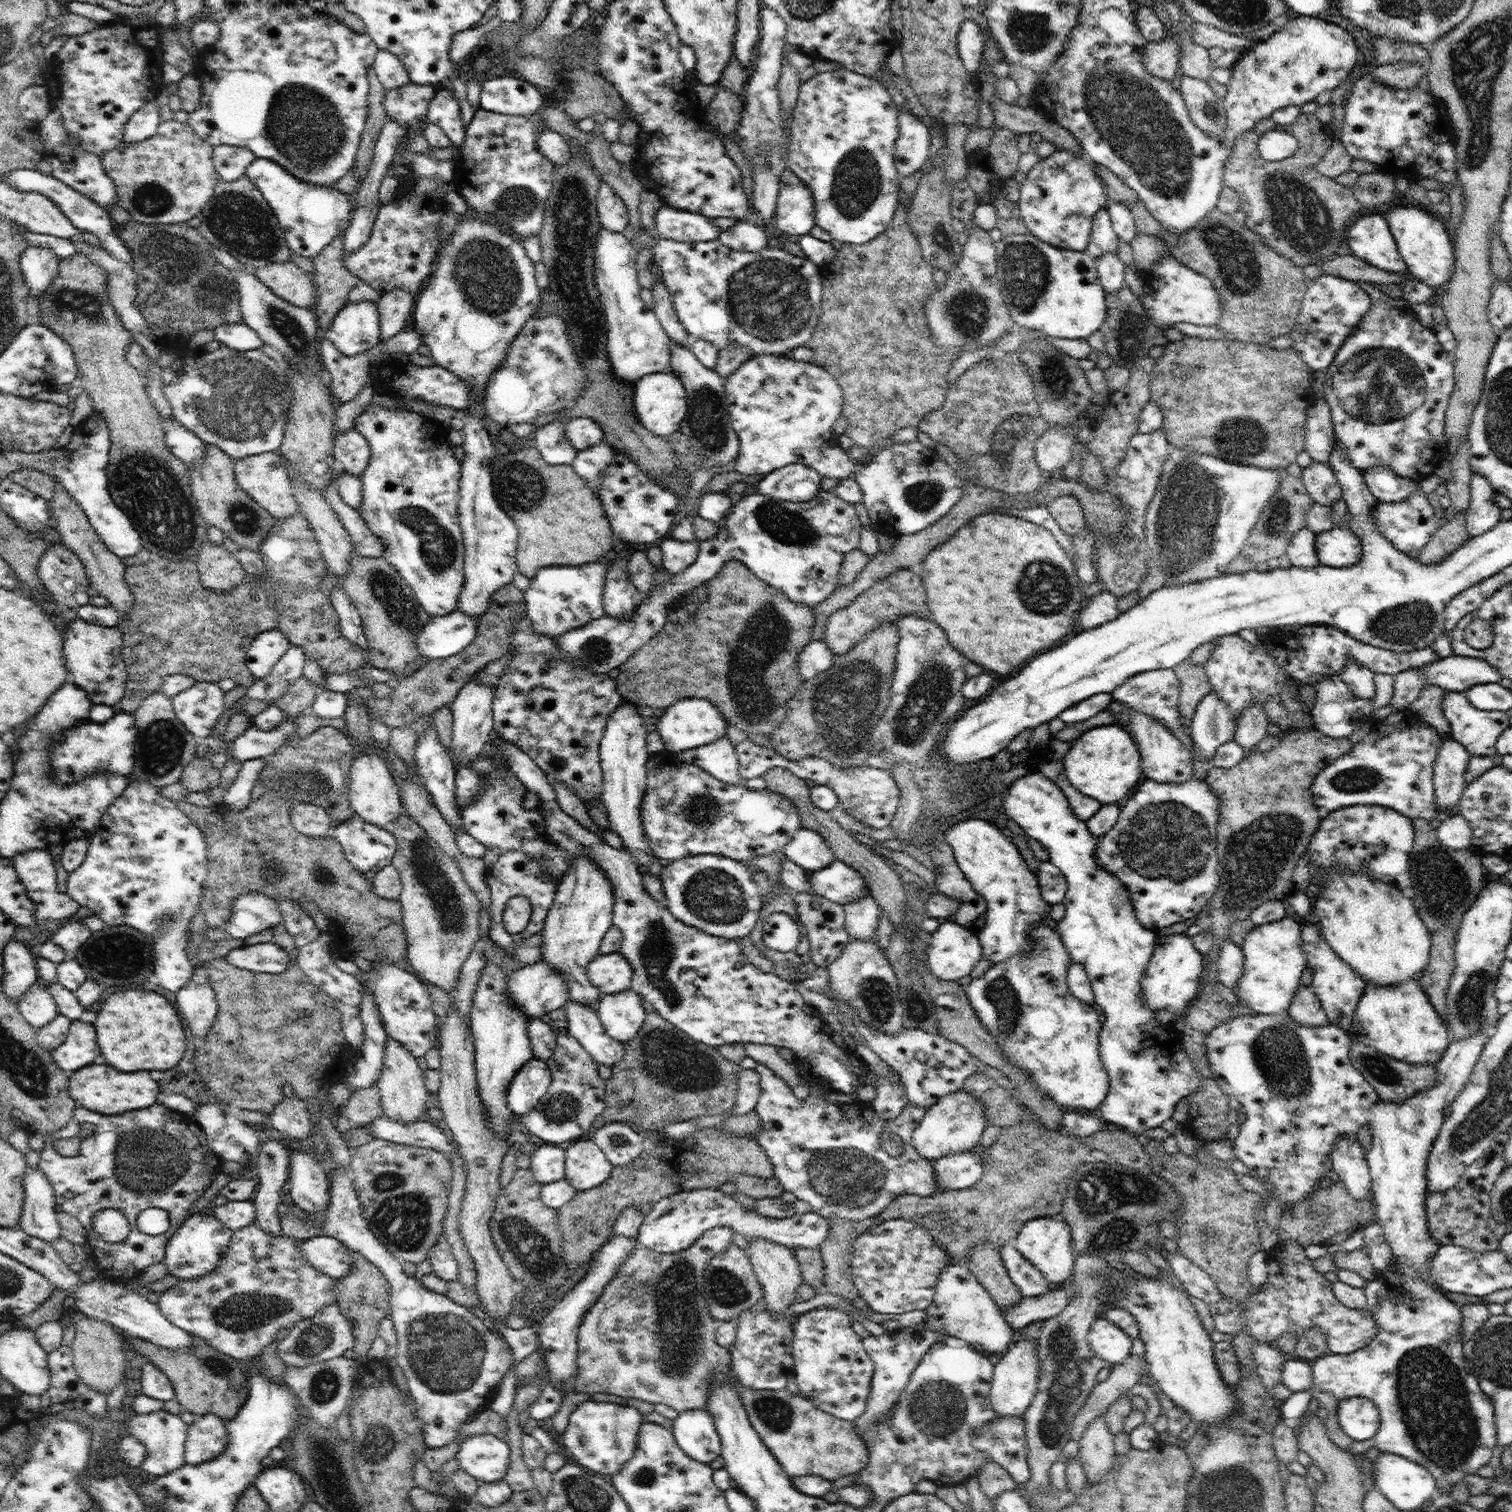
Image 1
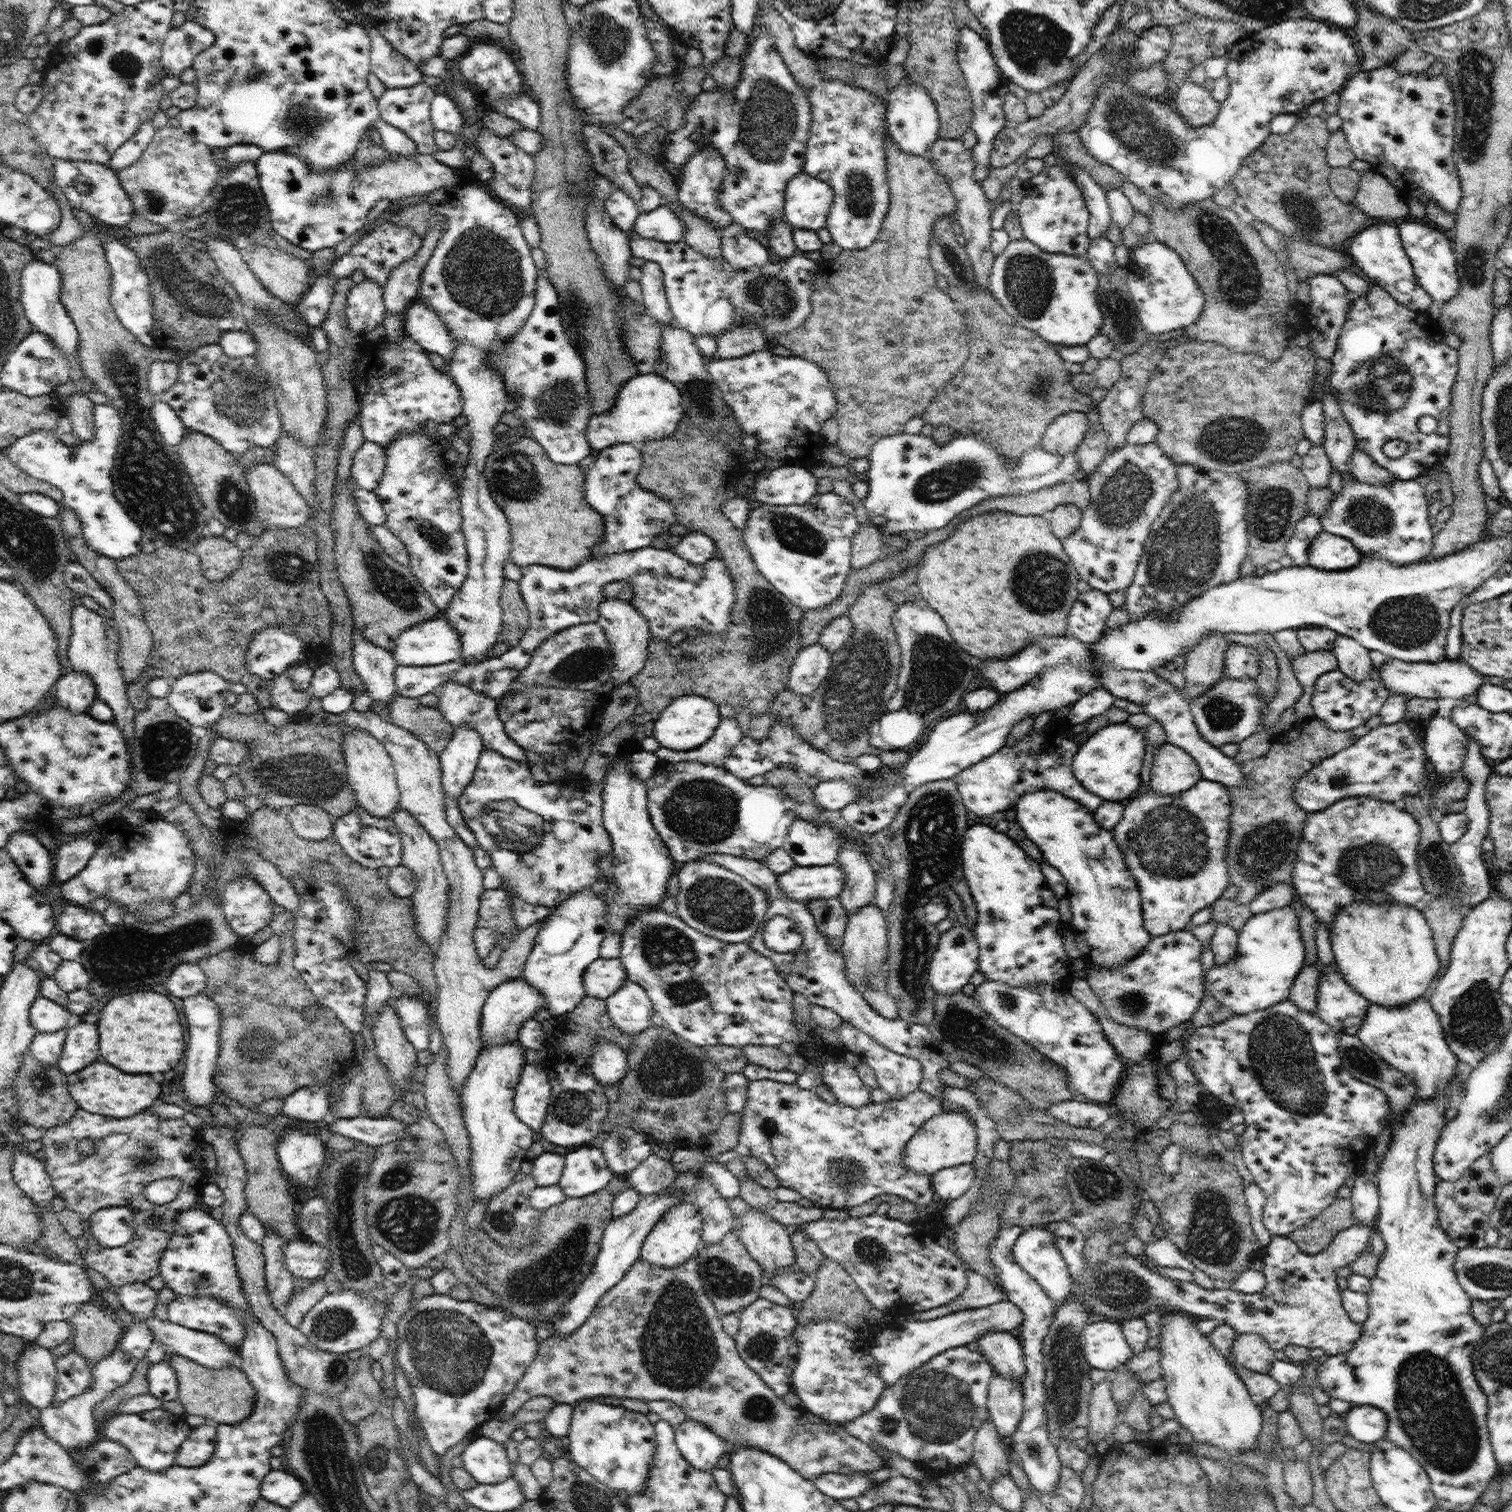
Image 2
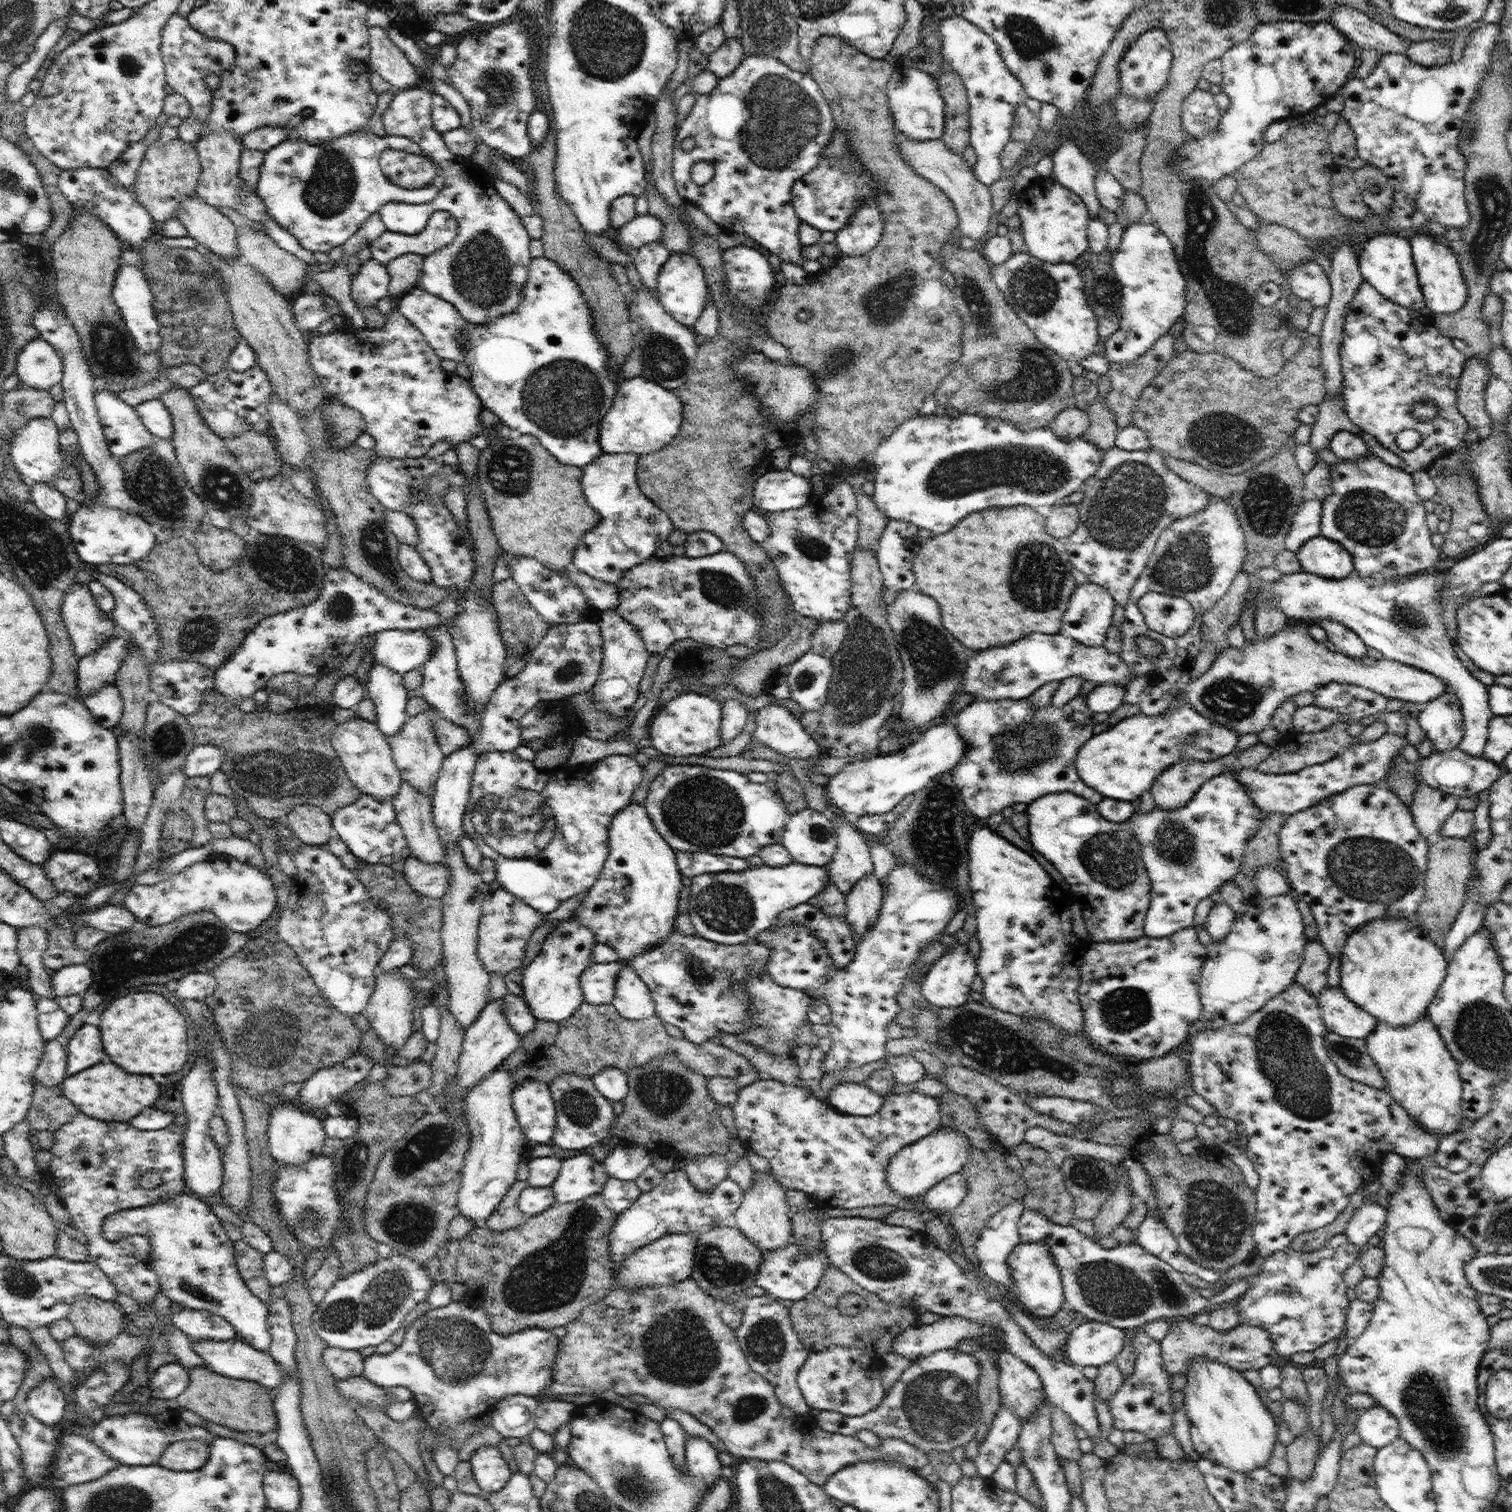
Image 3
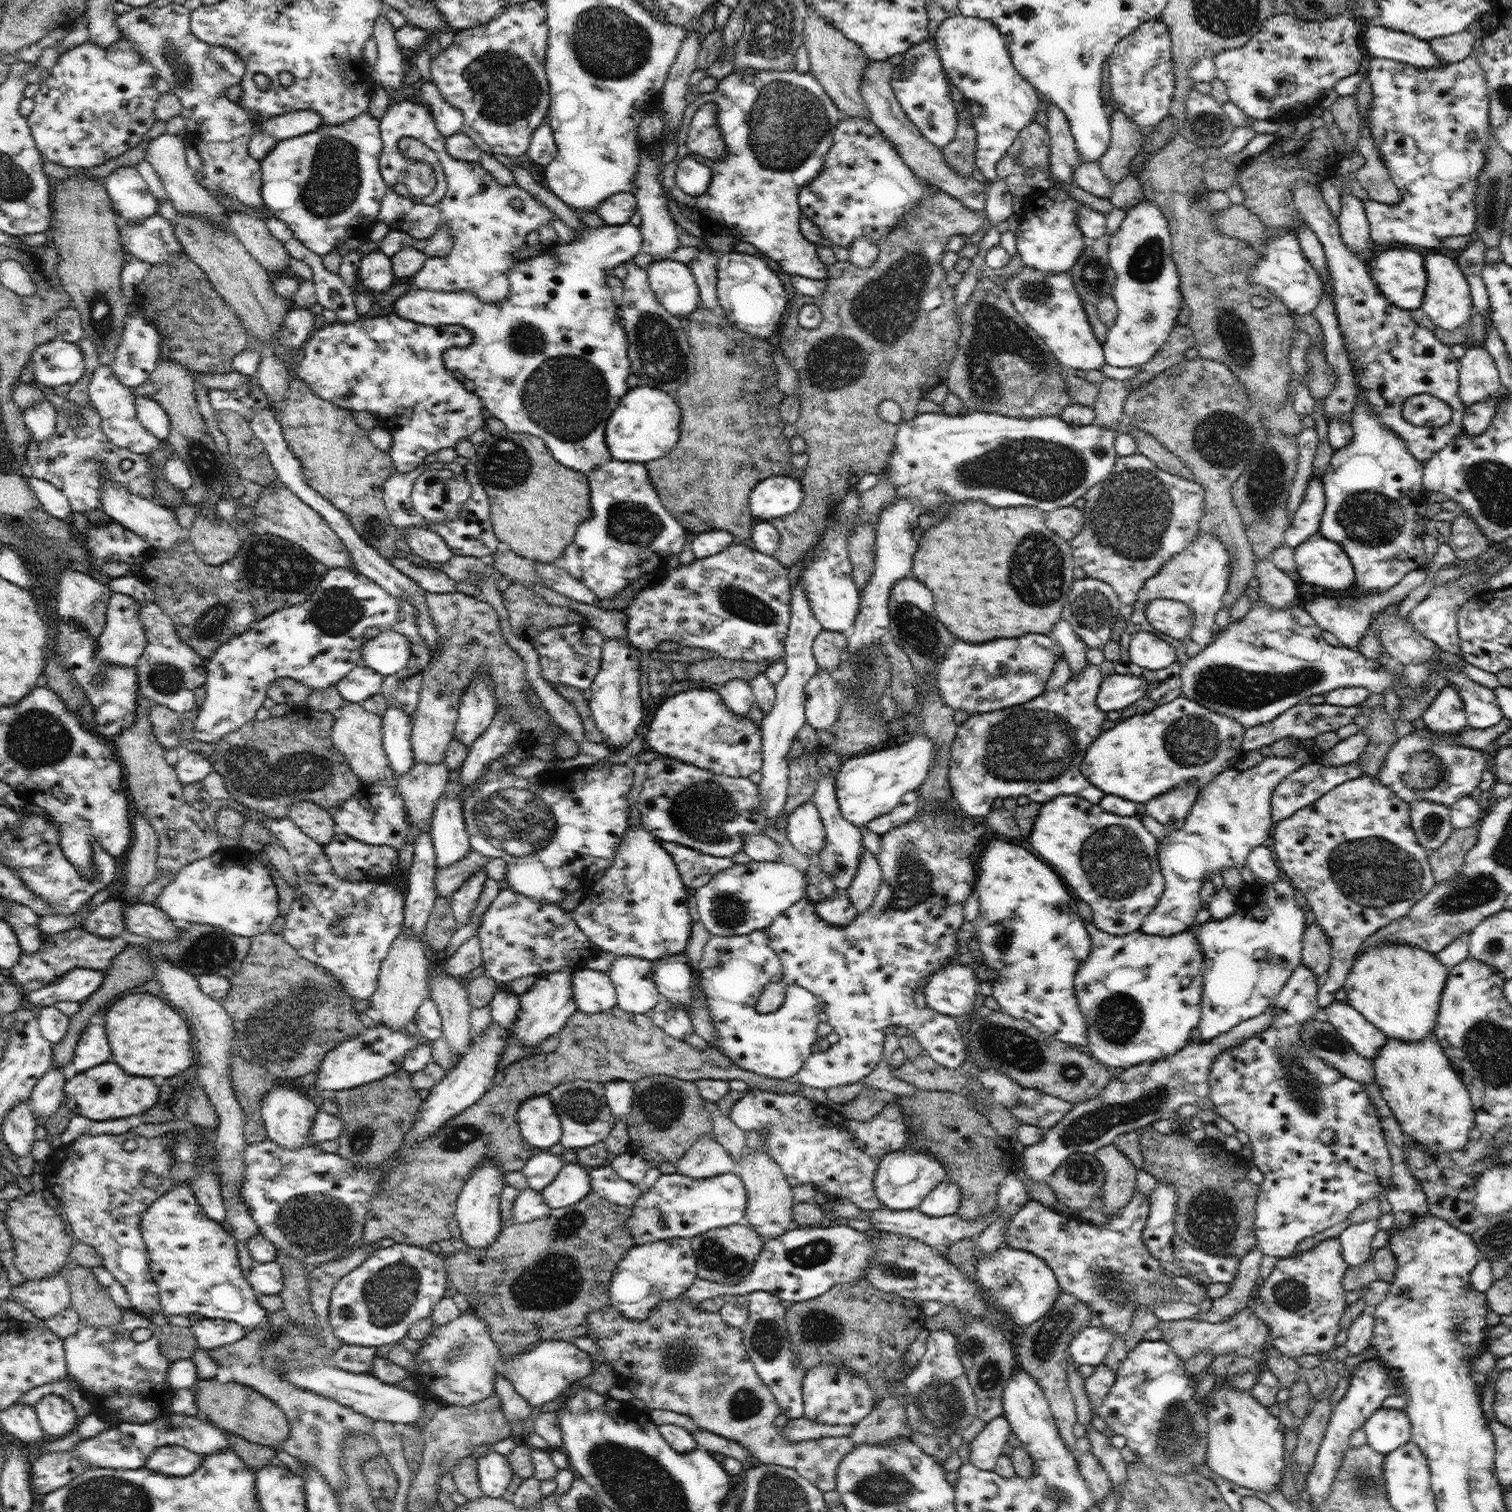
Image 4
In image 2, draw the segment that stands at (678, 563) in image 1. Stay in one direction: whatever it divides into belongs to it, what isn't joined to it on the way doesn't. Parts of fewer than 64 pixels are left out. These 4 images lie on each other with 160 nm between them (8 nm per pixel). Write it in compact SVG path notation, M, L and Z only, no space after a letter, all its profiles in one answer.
M688 531L674 548L674 552L690 564L701 565L713 558L716 543L702 531Z

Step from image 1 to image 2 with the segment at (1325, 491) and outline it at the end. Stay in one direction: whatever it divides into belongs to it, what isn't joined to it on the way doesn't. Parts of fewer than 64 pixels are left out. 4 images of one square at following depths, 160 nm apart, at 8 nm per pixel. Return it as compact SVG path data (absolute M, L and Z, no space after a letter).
M1323 443L1312 445L1302 460L1301 471L1309 482L1310 488L1328 487L1328 479L1333 468Z

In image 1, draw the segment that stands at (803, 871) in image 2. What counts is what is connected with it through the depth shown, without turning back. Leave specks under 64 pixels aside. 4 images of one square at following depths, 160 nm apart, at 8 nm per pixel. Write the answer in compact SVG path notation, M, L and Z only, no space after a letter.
M834 859L829 867L808 872L808 875L814 893L838 904L854 902L870 891L863 875L840 859Z

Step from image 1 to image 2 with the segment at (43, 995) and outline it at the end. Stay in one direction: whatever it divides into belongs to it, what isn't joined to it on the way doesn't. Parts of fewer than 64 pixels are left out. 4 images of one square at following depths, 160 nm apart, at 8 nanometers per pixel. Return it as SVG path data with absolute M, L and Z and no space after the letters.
M39 994L30 1007L30 1022L39 1032L58 1032L66 1027L71 1012L61 1004Z

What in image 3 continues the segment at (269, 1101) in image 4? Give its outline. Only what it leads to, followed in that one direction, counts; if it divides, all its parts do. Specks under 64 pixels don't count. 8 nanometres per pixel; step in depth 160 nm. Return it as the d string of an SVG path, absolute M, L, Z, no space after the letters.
M284 1100L271 1109L267 1128L267 1143L271 1155L280 1165L296 1166L322 1154L322 1145L326 1140L323 1121L302 1110L293 1103Z

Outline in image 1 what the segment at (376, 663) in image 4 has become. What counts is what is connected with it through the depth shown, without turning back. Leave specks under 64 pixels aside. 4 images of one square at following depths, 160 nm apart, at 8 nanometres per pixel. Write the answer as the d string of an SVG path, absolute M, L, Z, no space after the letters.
M456 609L446 616L435 616L422 627L416 644L428 662L462 652L477 633L476 617Z

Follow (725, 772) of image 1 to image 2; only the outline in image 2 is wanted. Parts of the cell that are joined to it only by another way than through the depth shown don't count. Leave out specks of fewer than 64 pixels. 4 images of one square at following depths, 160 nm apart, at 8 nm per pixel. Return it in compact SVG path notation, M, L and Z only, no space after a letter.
M736 718L722 719L714 735L699 748L676 752L660 747L655 754L661 762L677 763L680 761L698 761L706 766L724 768L723 760L730 756L738 742L745 738Z

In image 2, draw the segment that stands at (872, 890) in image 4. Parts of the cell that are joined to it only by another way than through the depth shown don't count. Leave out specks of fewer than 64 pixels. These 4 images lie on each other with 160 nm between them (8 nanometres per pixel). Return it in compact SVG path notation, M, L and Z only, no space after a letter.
M873 902L863 906L848 916L847 927L843 936L842 951L846 967L848 982L856 992L864 995L868 1004L880 1016L894 1020L899 1017L896 1001L888 993L887 979L881 976L881 966L886 962L889 944L887 941L887 922L883 912Z

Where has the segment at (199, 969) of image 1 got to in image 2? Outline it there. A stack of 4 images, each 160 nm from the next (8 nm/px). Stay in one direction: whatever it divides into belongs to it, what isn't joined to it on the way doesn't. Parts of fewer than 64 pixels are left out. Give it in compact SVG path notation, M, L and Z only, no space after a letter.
M204 992L184 998L184 1012L186 1012L186 1018L190 1024L190 1030L188 1030L190 1038L188 1038L188 1046L186 1046L186 1070L184 1070L182 1086L186 1098L189 1098L194 1106L205 1106L214 1100L215 1091L218 1091L214 1073L220 1052L221 1012L219 1006Z

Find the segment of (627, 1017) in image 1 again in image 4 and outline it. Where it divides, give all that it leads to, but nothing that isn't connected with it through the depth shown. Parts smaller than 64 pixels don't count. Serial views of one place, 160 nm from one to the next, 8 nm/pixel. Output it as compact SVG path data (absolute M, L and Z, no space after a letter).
M619 956L607 972L614 984L617 1005L626 1012L644 1014L662 997L653 982L653 961L641 956Z

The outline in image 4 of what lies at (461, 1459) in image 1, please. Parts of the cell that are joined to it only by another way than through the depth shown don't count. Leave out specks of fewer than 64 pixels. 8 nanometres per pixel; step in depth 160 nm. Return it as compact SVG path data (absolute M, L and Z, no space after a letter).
M494 1451L477 1459L477 1475L483 1494L500 1498L510 1486L513 1470L507 1457Z

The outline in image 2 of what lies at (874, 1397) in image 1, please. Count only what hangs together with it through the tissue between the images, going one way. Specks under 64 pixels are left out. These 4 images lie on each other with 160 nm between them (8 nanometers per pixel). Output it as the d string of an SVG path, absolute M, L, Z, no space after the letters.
M1006 1298L990 1306L953 1312L926 1322L914 1322L907 1317L904 1328L892 1328L889 1325L877 1336L872 1337L869 1349L878 1364L878 1374L887 1386L890 1386L897 1383L901 1376L910 1374L912 1370L920 1368L925 1362L949 1348L976 1342L980 1337L994 1331L1010 1332L1018 1329L1023 1320L1023 1312Z

